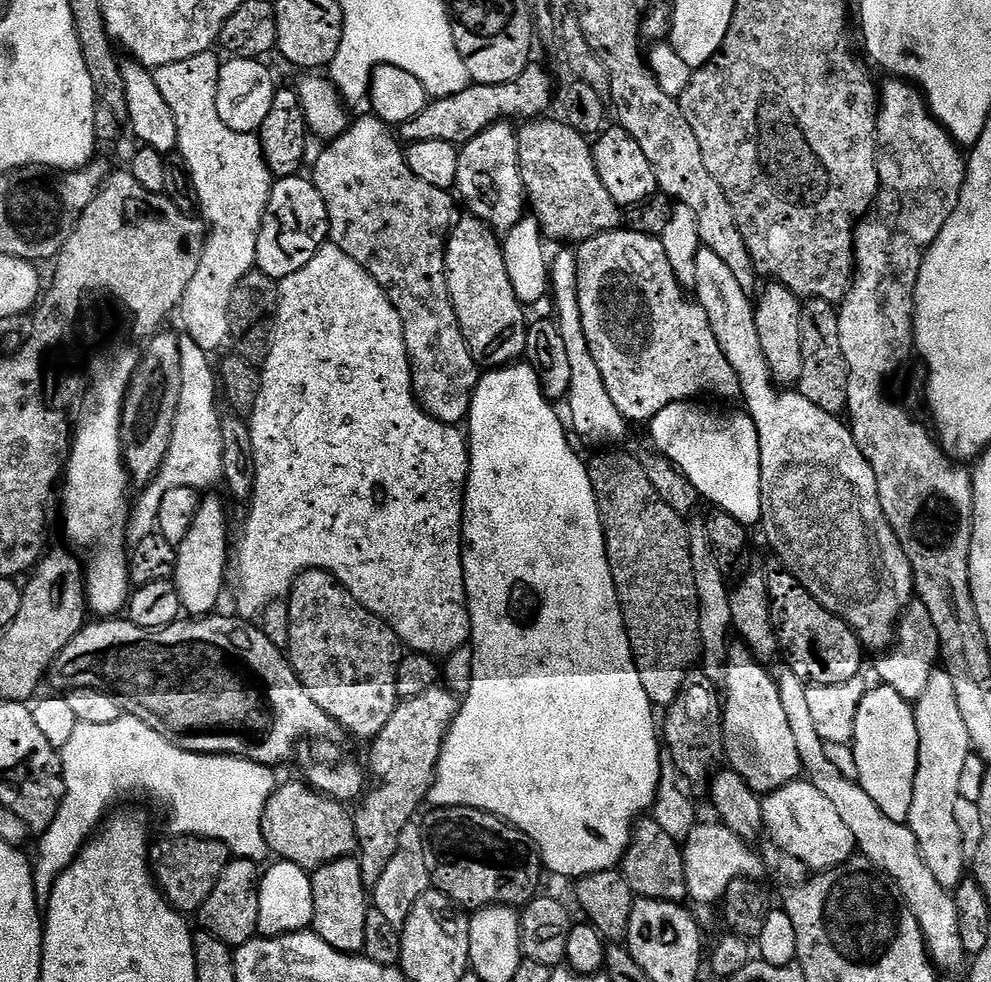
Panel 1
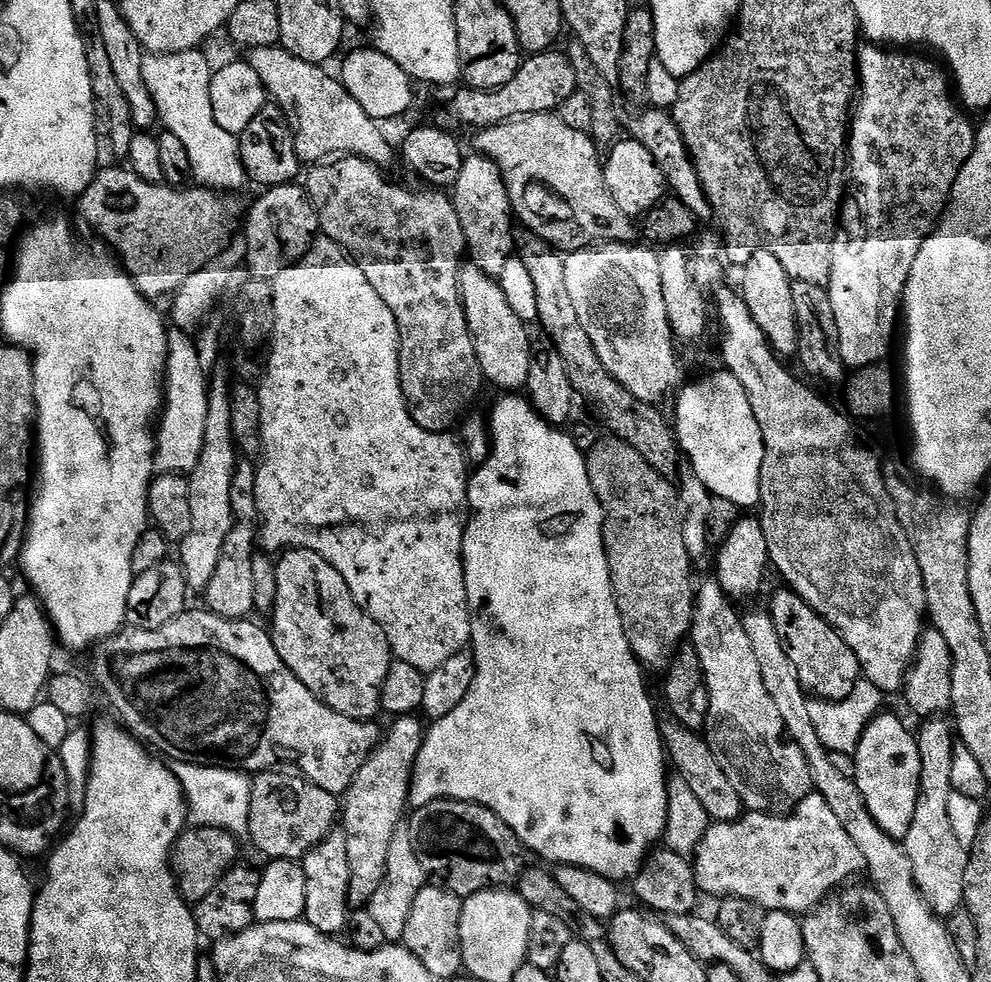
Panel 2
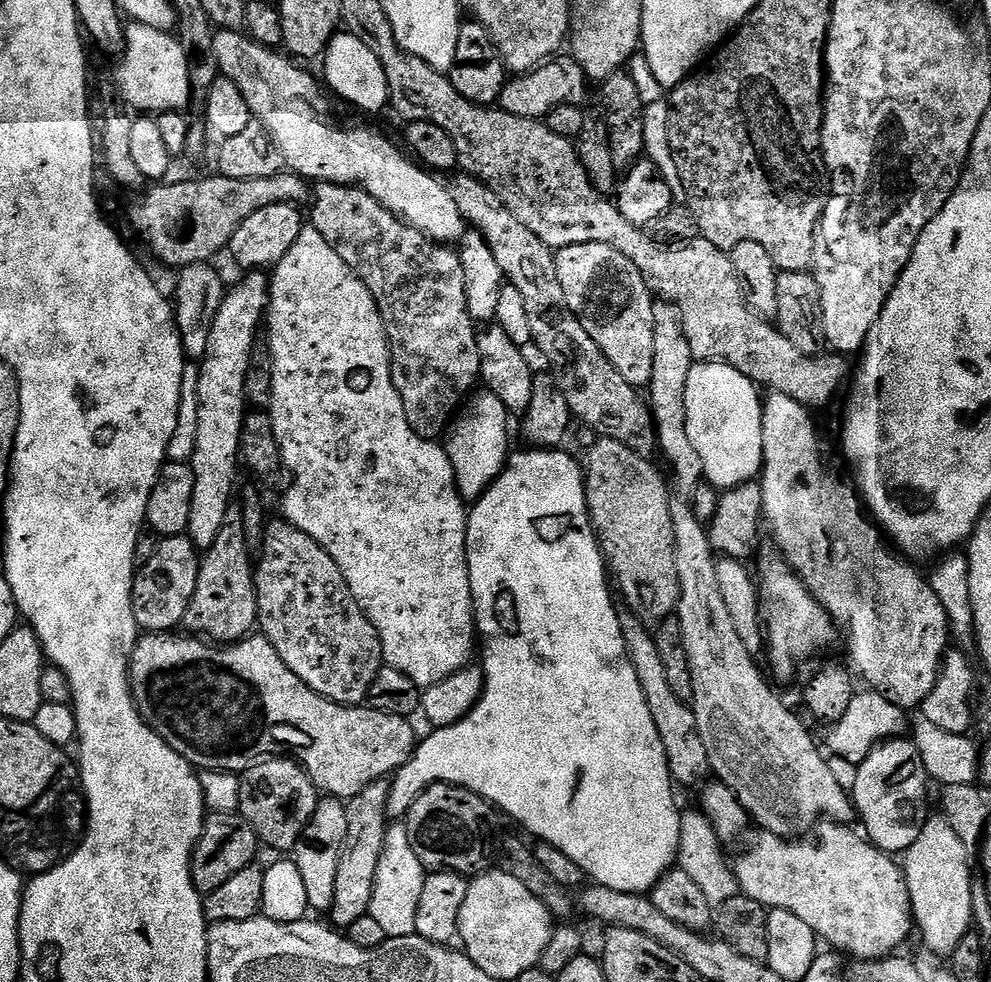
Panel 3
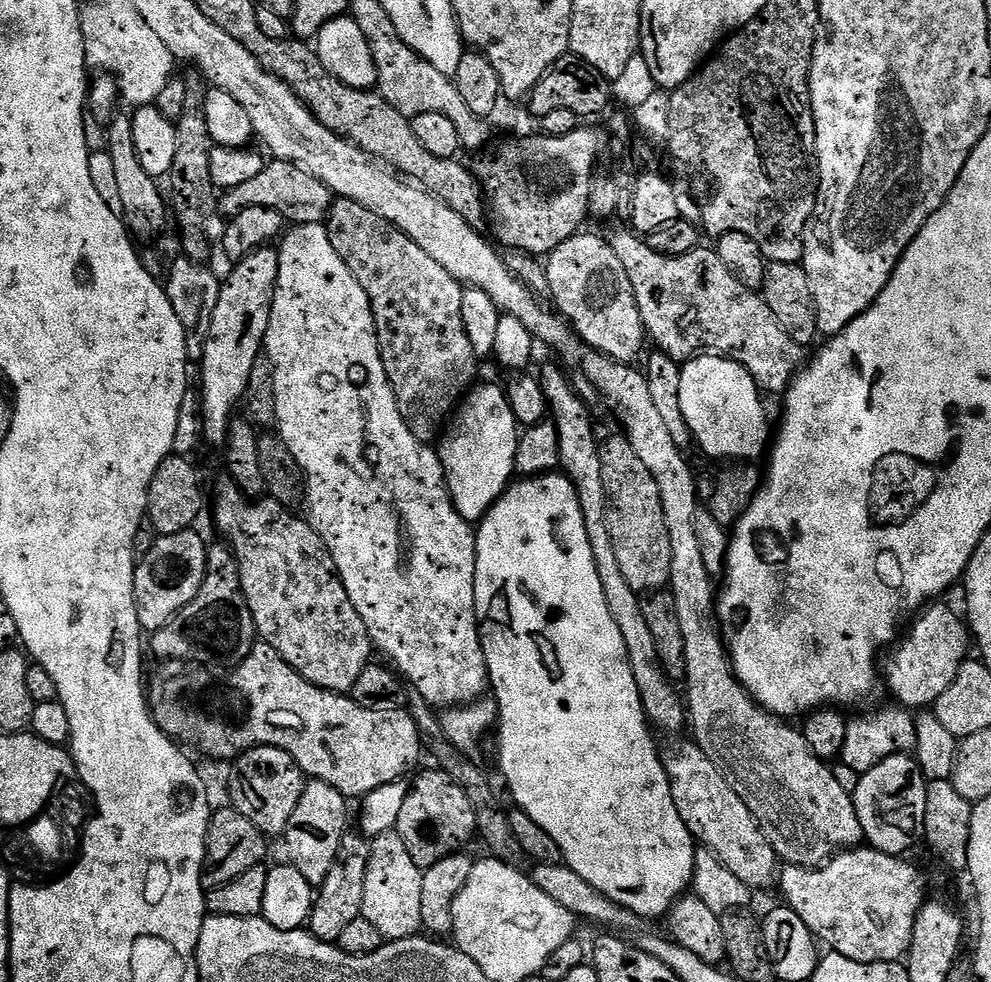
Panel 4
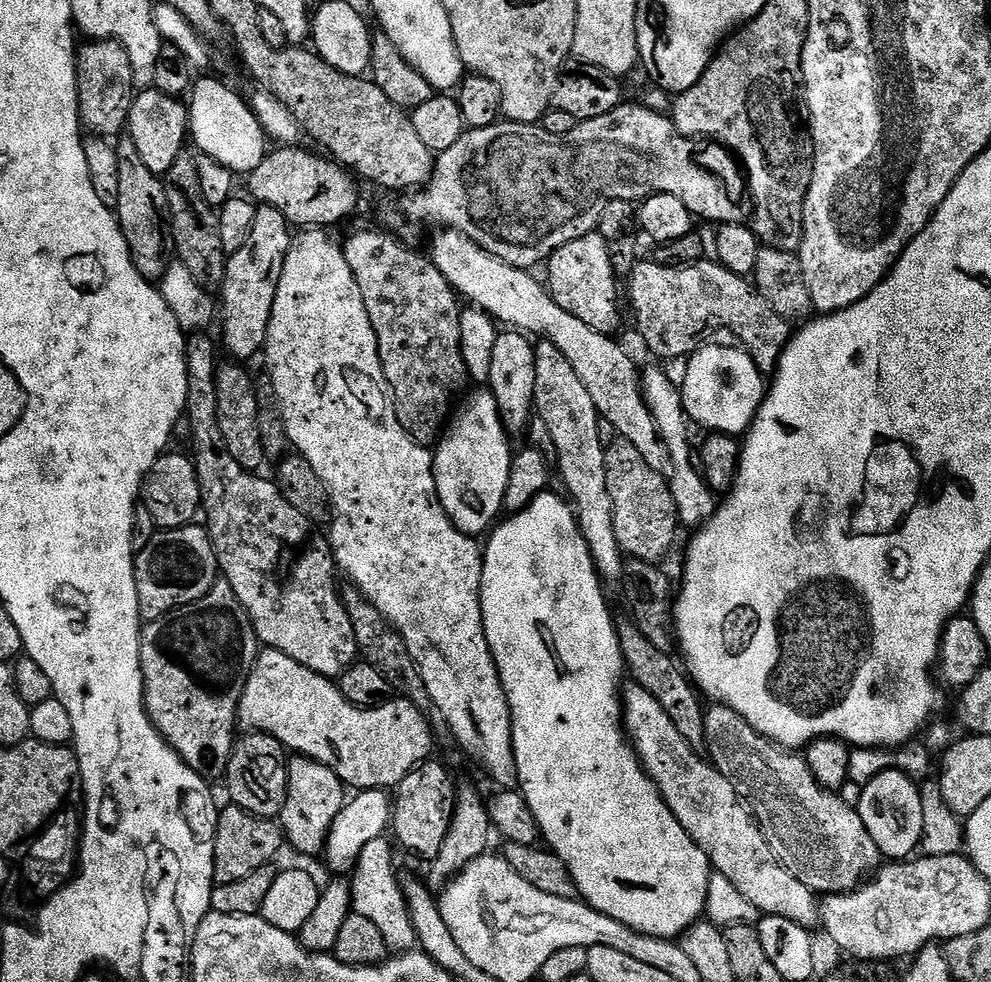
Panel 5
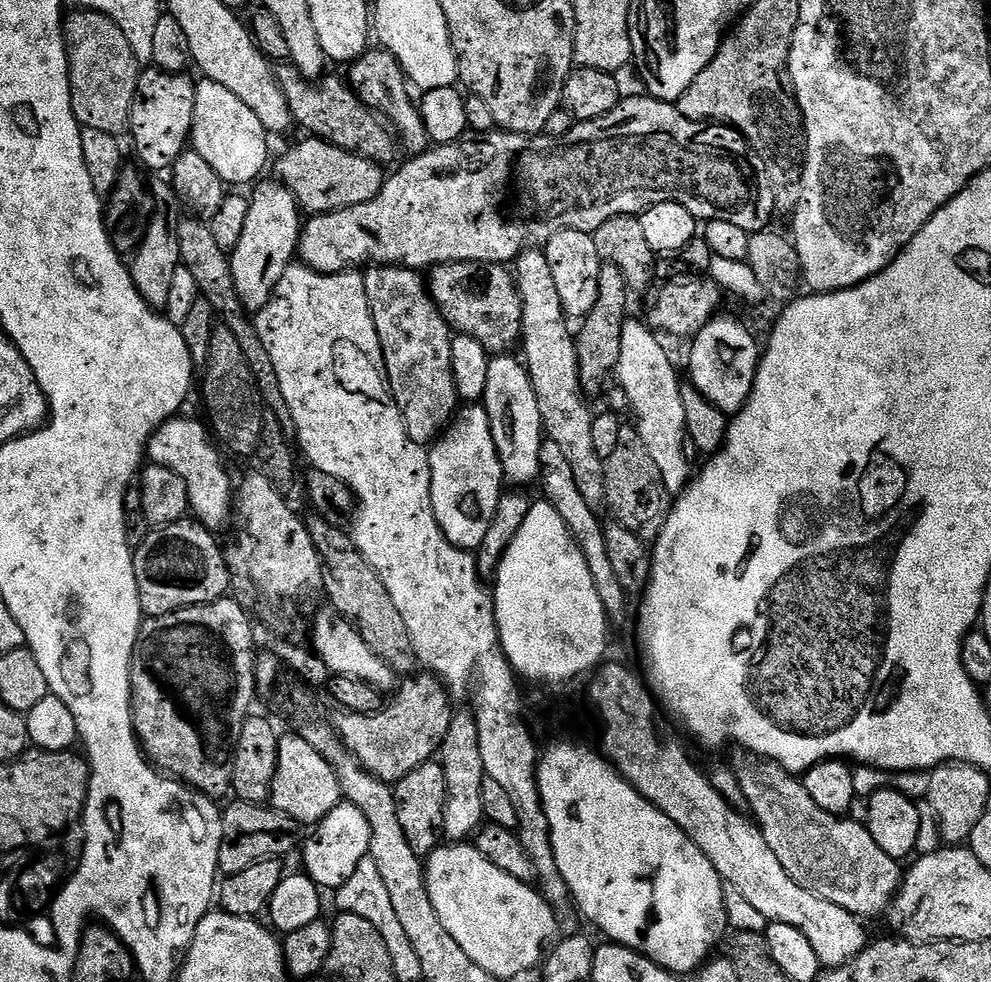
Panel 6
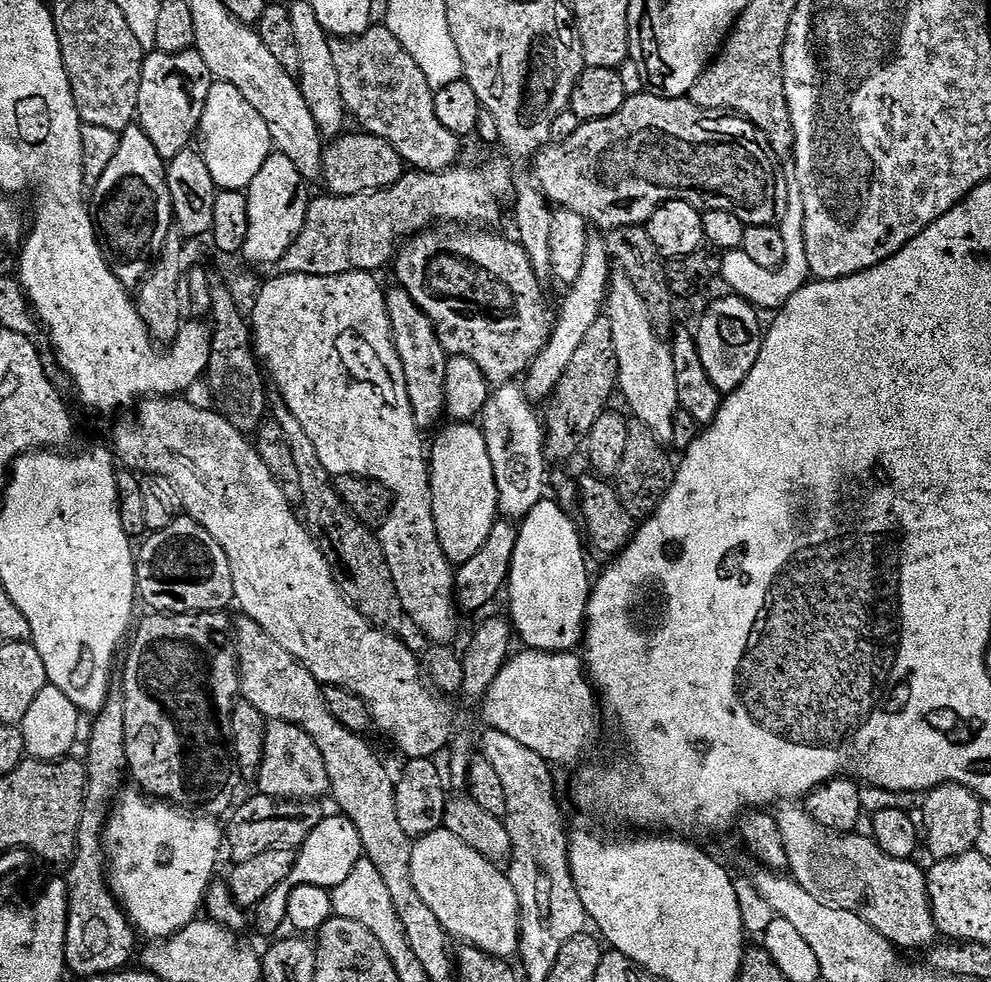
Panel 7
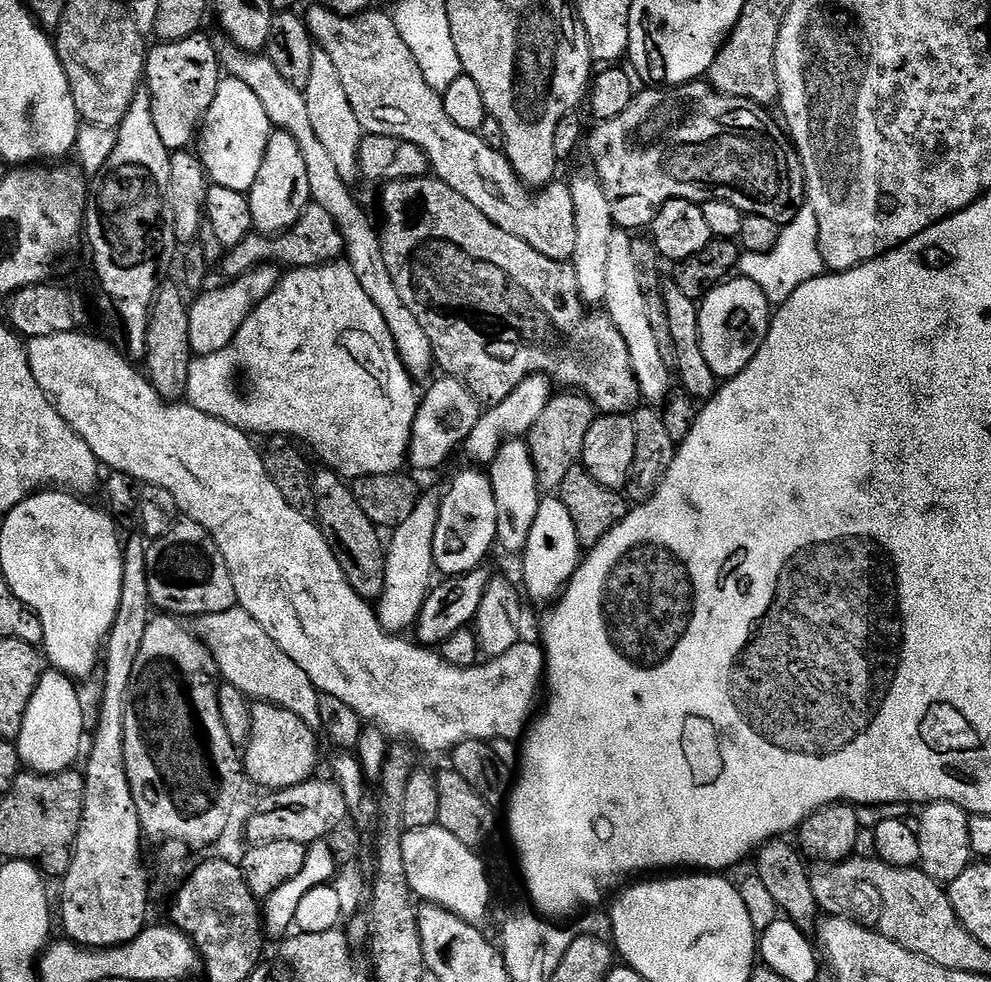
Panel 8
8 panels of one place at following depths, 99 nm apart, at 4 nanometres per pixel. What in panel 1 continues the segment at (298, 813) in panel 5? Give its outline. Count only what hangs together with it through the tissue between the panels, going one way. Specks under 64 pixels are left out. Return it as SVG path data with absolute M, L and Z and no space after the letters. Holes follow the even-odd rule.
M343 856L311 873L314 890L314 918L311 931L316 933L326 946L349 954L360 954L366 938L366 914L370 907L370 892L362 882L359 859Z

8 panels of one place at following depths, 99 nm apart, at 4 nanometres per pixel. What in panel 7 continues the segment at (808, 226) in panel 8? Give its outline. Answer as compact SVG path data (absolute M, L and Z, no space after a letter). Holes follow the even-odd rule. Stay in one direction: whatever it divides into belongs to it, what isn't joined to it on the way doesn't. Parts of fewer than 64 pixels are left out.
M792 190L788 193L788 209L781 219L779 225L782 239L786 241L786 258L780 268L766 268L758 266L746 253L739 250L726 252L720 256L721 281L729 284L731 291L741 296L747 304L757 310L772 308L779 310L784 307L791 296L798 294L805 284L809 283L810 273L806 262L806 238L804 237L804 207L802 206L802 194L799 190Z

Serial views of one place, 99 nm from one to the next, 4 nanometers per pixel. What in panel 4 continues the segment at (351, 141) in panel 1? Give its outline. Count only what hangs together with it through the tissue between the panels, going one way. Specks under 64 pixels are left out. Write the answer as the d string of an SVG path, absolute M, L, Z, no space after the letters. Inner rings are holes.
M333 199L326 223L330 243L334 250L338 250L338 258L342 258L346 266L350 266L350 274L358 278L358 286L362 286L362 290L366 290L370 298L382 366L386 366L386 374L392 384L402 418L414 438L431 445L441 435L458 401L473 387L477 379L478 357L474 354L474 346L470 346L470 338L466 338L462 322L464 288L460 281L453 278L450 270L438 266L438 262L434 262L434 258L430 258L430 254L426 254L426 250L422 250L418 242L402 234L402 230L386 222L386 218L378 218L374 210L358 206L358 202Z

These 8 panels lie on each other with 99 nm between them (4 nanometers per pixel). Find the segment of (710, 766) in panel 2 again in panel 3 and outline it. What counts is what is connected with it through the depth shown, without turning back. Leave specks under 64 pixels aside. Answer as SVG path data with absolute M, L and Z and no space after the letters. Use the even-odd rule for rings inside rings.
M627 610L620 612L620 625L628 657L634 666L634 674L638 674L638 686L642 686L642 694L646 694L646 706L654 718L658 738L662 738L662 746L666 749L666 762L673 781L677 785L699 785L705 779L703 776L709 775L710 769L706 745L702 742L702 734L698 734L698 718L694 718L692 705L680 700L678 694L674 694L674 690L668 685L666 670L662 667L662 657L658 655L656 638L649 625Z

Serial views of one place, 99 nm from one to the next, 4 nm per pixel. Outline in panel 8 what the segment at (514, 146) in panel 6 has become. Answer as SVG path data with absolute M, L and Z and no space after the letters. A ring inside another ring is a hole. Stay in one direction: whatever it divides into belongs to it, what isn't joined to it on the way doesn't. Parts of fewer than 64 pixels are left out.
M703 79L692 81L690 84L677 84L675 86L652 86L648 92L637 91L632 97L630 106L618 114L618 118L597 123L596 129L591 129L586 140L588 152L592 155L592 160L596 163L594 169L601 186L604 188L606 198L610 202L610 214L612 223L620 230L633 230L632 228L647 229L656 216L656 211L668 200L690 200L693 202L703 202L706 200L717 200L718 202L730 202L730 206L738 206L738 210L749 216L761 216L770 218L778 222L781 226L788 224L800 213L801 208L806 204L806 193L804 190L804 167L800 161L800 156L796 153L796 145L792 143L787 131L771 116L769 109L763 104L756 104L753 100L746 98L734 98L721 92L716 92L711 84ZM309 203L307 210L302 213L300 220L293 228L273 237L263 234L253 234L246 237L245 240L225 251L224 258L218 268L219 271L224 271L228 278L235 278L269 262L275 262L277 265L288 264L284 266L289 269L313 268L319 264L339 261L343 256L344 239L334 222L334 218L330 218L330 214L326 214L326 210L322 210L322 206Z

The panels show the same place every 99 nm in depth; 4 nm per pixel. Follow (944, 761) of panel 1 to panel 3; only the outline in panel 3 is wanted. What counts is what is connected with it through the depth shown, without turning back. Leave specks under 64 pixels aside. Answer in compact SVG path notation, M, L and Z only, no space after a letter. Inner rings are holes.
M943 815L925 819L919 825L920 832L911 837L907 852L902 856L904 877L912 903L912 918L915 931L920 931L920 940L936 956L951 957L954 946L969 935L972 919L972 868L968 865L970 849L954 832Z

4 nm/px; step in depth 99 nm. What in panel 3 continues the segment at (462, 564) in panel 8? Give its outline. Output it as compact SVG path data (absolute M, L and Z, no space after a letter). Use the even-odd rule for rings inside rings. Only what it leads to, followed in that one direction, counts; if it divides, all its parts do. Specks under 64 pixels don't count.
M476 390L463 401L446 432L448 457L454 466L454 478L465 501L475 502L484 495L508 463L508 420L510 414L493 392Z

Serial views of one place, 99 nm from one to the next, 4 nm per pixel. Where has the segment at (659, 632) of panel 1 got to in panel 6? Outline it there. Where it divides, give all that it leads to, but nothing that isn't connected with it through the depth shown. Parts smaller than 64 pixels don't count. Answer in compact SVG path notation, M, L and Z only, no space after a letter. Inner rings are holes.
M621 427L618 446L614 446L614 454L605 459L604 477L606 504L616 515L613 516L615 523L626 526L626 530L642 538L655 538L668 521L670 494L666 482L662 482L662 474L658 474L658 466L654 466L654 458L650 458L650 450L646 450L635 427Z

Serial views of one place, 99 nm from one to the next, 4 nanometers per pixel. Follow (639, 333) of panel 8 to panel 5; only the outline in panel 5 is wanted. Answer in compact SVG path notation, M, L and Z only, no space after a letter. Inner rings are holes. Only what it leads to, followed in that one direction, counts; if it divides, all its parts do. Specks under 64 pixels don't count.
M644 368L642 372L642 387L644 401L648 403L650 414L654 414L654 422L658 426L660 441L668 451L670 475L667 477L668 489L672 491L676 518L681 525L696 530L707 521L708 517L718 507L717 497L714 495L703 475L690 466L690 450L693 445L688 441L690 421L684 410L684 401L680 399L680 388L672 385L672 380L660 368Z

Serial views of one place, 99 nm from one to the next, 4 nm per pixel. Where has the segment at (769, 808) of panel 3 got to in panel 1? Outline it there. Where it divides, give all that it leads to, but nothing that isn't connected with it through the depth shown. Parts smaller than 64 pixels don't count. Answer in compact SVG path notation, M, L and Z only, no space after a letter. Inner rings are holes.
M736 642L728 649L728 665L724 667L722 681L722 711L724 713L724 754L727 767L737 772L758 794L767 794L787 784L801 779L802 769L798 758L798 745L794 743L794 733L790 730L790 721L782 707L782 698L778 694L775 675L764 670L765 665L757 660L743 643Z

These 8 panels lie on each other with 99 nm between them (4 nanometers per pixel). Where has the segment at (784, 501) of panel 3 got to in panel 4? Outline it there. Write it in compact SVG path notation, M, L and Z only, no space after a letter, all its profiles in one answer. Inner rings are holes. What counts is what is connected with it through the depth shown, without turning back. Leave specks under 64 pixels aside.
M944 602L929 603L911 621L912 629L908 633L905 631L904 641L902 636L899 643L887 653L888 665L882 668L883 679L884 676L888 679L888 688L896 699L893 701L909 710L924 710L935 705L936 700L950 690L950 682L958 678L958 670L970 656L969 625L962 619L961 613L959 616L940 603Z

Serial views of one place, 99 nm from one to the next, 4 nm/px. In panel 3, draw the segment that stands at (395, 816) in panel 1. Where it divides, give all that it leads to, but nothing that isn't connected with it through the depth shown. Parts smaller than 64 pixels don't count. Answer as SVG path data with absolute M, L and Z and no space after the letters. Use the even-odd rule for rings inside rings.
M387 779L374 782L346 804L346 842L338 862L338 878L334 881L334 900L330 913L333 929L346 930L368 915L370 898L374 898L374 874L378 874L378 858L382 854L384 839L388 833Z

